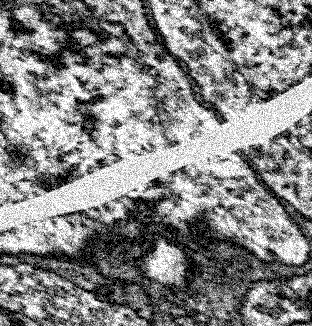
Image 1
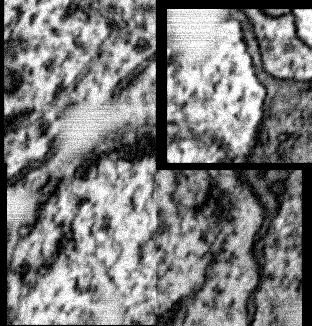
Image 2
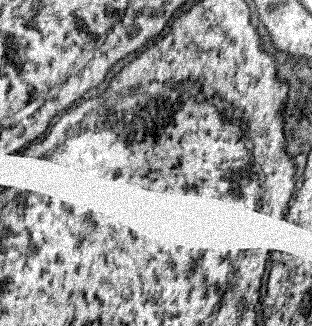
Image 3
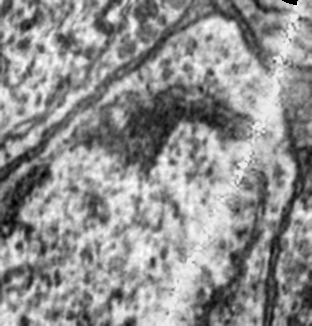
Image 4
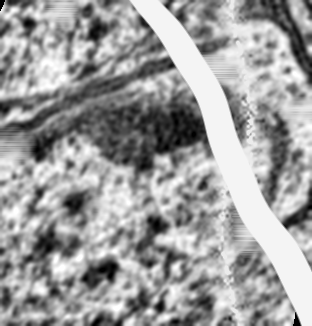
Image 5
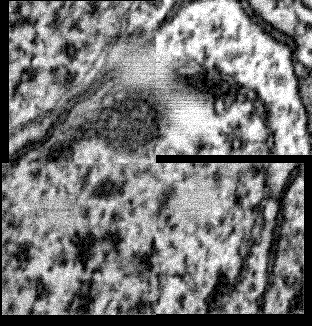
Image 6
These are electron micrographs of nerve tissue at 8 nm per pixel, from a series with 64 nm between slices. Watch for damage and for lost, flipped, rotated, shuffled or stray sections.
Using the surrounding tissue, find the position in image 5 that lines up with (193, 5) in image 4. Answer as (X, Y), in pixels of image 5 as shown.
(250, 5)

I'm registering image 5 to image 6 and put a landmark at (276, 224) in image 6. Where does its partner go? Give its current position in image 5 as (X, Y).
(239, 269)

